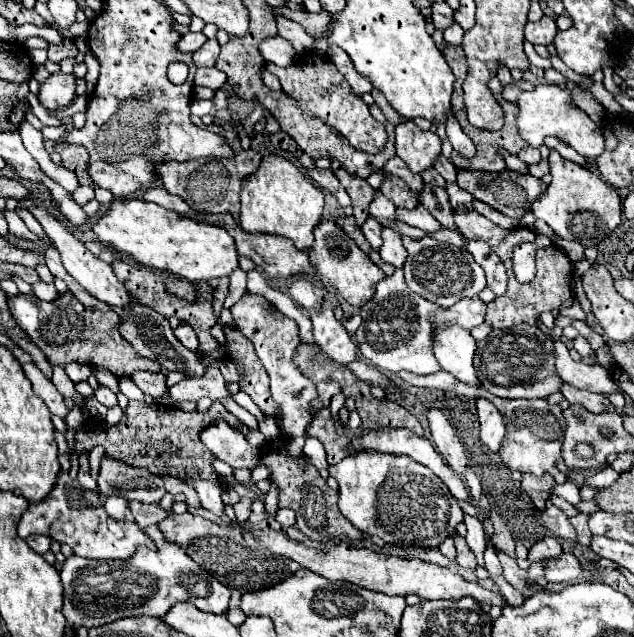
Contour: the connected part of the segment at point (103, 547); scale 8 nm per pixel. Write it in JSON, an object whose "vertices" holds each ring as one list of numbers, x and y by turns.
{"vertices":[[69,472,59,474,57,486,43,502,29,504,27,512,21,516,19,534,21,538,27,538,29,534,49,534,53,540,69,544,77,556,93,560,127,560,137,552,139,546,155,548,155,542,135,522,111,520,99,504,95,492,81,490]]}

